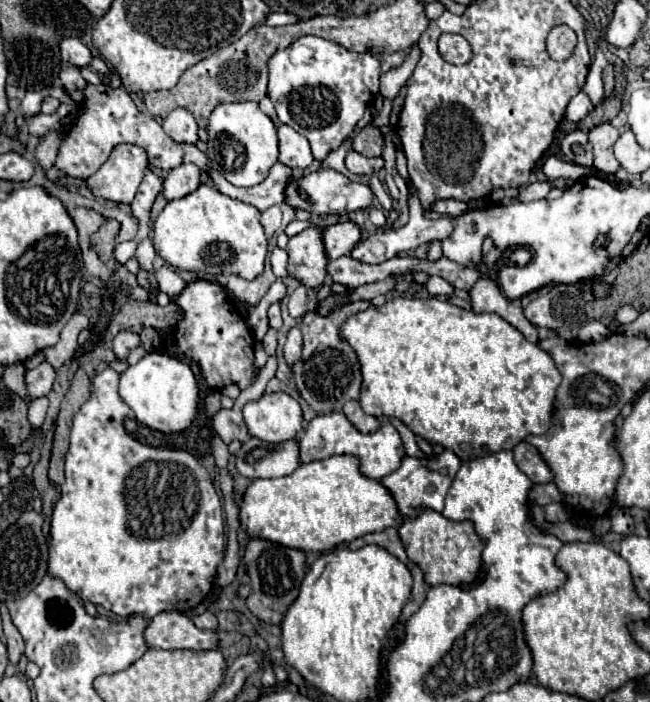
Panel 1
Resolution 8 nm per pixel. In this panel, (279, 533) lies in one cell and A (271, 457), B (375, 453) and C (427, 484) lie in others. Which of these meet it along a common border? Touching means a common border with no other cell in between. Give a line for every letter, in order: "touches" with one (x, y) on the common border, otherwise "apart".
A: touches (276, 477)
B: touches (345, 454)
C: touches (391, 497)

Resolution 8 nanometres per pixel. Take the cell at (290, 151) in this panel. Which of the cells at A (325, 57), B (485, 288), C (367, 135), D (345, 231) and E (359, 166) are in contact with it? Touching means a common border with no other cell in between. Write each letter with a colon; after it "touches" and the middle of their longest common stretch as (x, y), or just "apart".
A: touches (303, 136)
B: apart
C: apart
D: apart
E: apart

